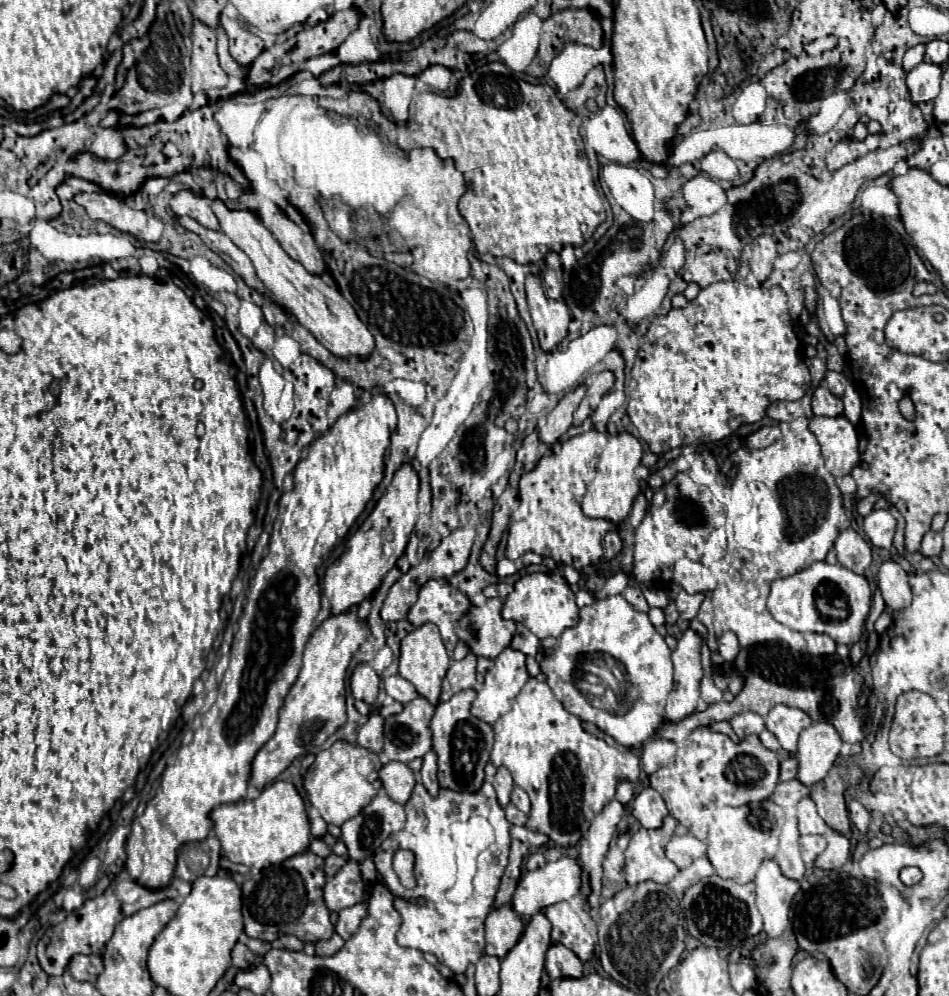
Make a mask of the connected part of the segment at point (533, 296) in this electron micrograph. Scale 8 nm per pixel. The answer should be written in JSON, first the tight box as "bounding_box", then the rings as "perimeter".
{"bounding_box":[526,273,572,351],"perimeter":[[[534,273],[526,277],[526,295],[530,315],[538,331],[540,347],[544,351],[552,351],[568,333],[568,323],[572,319],[570,309],[562,299],[546,297],[542,289],[542,279]]]}

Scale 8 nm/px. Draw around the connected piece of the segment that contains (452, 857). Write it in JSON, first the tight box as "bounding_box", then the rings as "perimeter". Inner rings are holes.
{"bounding_box":[372,781,510,975],"perimeter":[[[484,781],[474,793],[440,789],[436,797],[432,797],[422,783],[416,783],[414,793],[406,803],[406,813],[406,827],[392,833],[376,849],[372,860],[394,897],[406,901],[424,899],[442,915],[442,921],[426,933],[428,937],[406,939],[398,935],[398,943],[404,947],[416,947],[424,953],[434,953],[438,961],[450,967],[456,975],[464,973],[466,967],[476,963],[484,953],[484,921],[492,909],[500,879],[508,865],[510,823],[504,815],[504,807],[496,799],[492,783],[488,781]],[[480,823],[486,823],[486,827],[480,829]],[[400,849],[408,849],[416,857],[414,889],[406,889],[392,867],[392,857]]]}

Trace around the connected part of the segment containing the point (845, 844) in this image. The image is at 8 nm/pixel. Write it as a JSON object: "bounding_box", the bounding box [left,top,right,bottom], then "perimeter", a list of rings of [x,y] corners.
{"bounding_box":[814,831,850,869],"perimeter":[[[830,831],[826,835],[826,839],[828,839],[828,847],[816,859],[814,865],[822,867],[822,869],[840,869],[840,867],[844,867],[850,859],[850,841],[842,833],[836,833],[836,831]]]}

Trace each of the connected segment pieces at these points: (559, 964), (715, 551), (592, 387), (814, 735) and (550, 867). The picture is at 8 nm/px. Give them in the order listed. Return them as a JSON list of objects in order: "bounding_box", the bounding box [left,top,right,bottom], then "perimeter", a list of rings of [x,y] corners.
[{"bounding_box":[546,943,582,977],"perimeter":[[[552,943],[546,951],[546,971],[550,977],[580,977],[582,975],[582,961],[564,947],[562,943]]]},{"bounding_box":[704,527,726,559],"perimeter":[[[720,527],[720,529],[712,531],[712,533],[706,537],[706,543],[704,543],[704,545],[706,545],[706,553],[708,553],[708,555],[720,559],[720,557],[724,555],[724,551],[726,551],[726,535],[724,535],[724,529]]]},{"bounding_box":[584,371,614,409],"perimeter":[[[602,371],[602,373],[592,373],[586,377],[584,381],[588,385],[588,391],[586,391],[586,399],[590,401],[590,407],[594,409],[600,399],[612,389],[614,385],[614,373],[612,371]]]},{"bounding_box":[798,723,842,787],"perimeter":[[[830,723],[810,725],[800,733],[798,739],[798,781],[806,787],[822,781],[832,769],[842,747],[842,739]]]},{"bounding_box":[512,857,580,919],"perimeter":[[[562,857],[554,863],[546,863],[544,867],[536,869],[536,871],[528,871],[522,875],[522,879],[518,881],[518,887],[514,891],[514,897],[512,897],[512,909],[522,919],[530,919],[534,913],[542,911],[544,907],[566,901],[566,899],[574,897],[578,891],[580,891],[580,867],[574,859]]]}]

